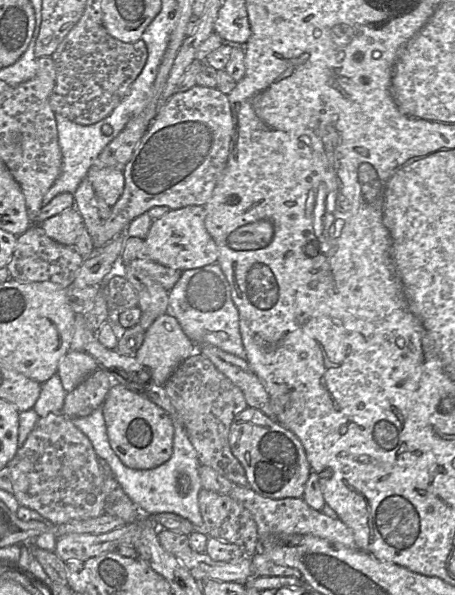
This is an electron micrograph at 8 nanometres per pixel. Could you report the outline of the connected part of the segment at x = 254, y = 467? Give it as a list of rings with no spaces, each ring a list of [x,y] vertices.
[[[247,406],[231,423],[229,446],[245,470],[248,486],[256,493],[272,499],[303,497],[312,470],[301,441],[292,431],[262,411]]]

